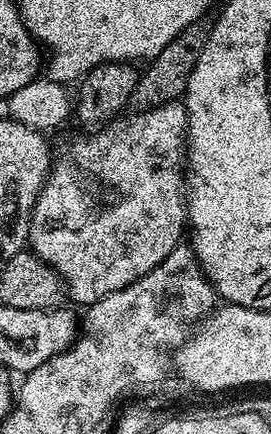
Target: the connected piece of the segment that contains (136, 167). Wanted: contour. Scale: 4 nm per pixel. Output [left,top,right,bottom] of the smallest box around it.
[29,102,187,305]

